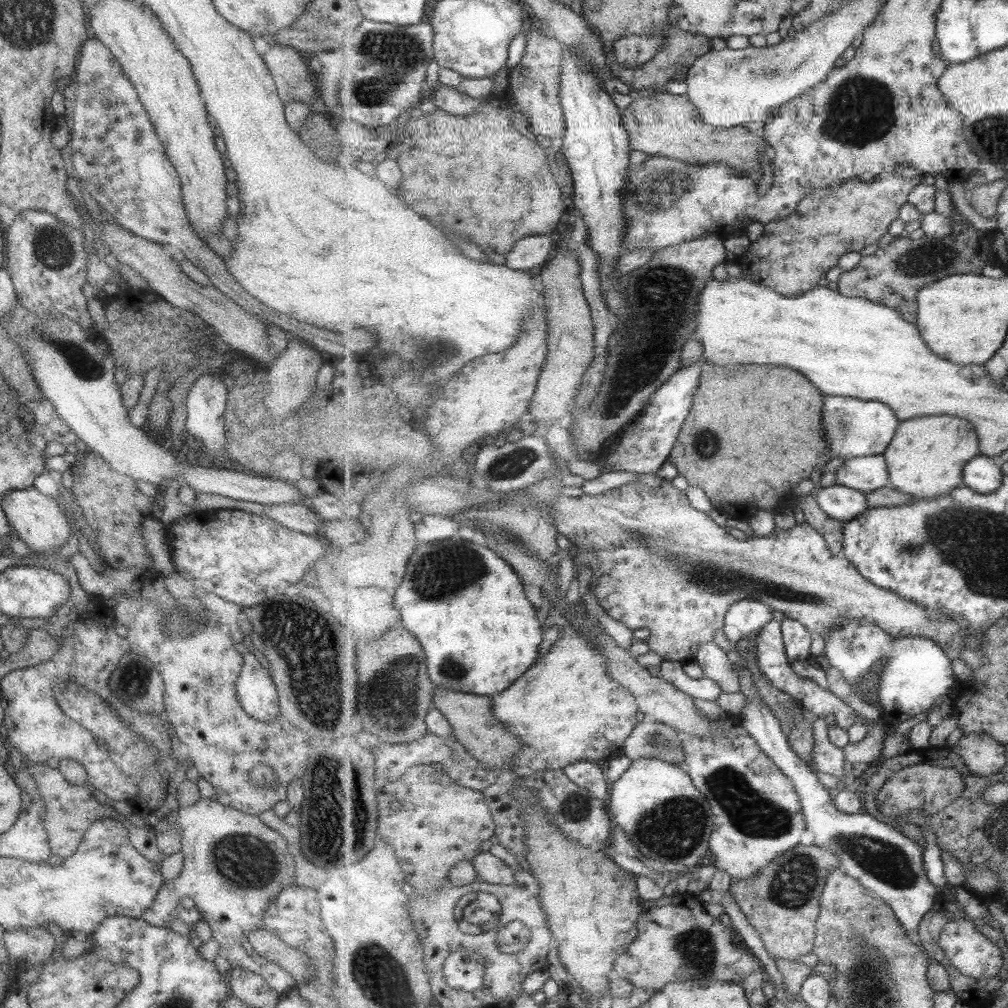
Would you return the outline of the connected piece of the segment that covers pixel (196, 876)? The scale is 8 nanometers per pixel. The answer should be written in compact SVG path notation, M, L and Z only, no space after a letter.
M200 798L191 806L179 806L173 818L180 827L179 851L183 854L183 866L177 878L164 882L153 903L141 914L140 919L151 926L167 928L170 922L177 918L175 905L179 904L183 897L189 897L197 907L199 918L209 925L211 936L219 945L219 956L225 958L231 968L253 971L262 976L267 985L280 994L293 988L296 983L289 972L259 956L248 941L250 932L263 928L262 918L265 909L284 888L293 884L294 863L287 842L275 830L263 825L257 815L241 813L239 810L223 806L214 799Z

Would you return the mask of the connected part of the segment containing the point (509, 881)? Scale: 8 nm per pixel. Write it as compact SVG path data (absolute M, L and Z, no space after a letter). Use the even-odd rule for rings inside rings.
M486 850L474 858L473 864L480 880L503 887L517 884L515 869Z

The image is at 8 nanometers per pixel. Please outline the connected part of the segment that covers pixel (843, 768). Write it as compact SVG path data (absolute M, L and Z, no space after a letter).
M817 715L811 725L814 744L811 754L815 770L848 783L852 777L847 767L844 750L829 742L829 726L826 716Z

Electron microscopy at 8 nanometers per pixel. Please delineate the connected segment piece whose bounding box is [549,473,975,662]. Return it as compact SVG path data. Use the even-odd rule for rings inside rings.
M657 473L640 474L635 481L621 485L613 490L606 491L600 495L584 494L581 497L571 497L565 494L557 496L553 502L549 502L551 514L555 517L559 533L565 536L571 544L577 546L578 556L576 558L577 564L585 562L592 570L592 577L590 579L591 590L596 594L599 604L609 613L609 616L625 623L629 629L639 630L647 628L651 630L651 636L648 638L647 643L650 650L658 654L665 661L680 661L684 662L686 659L695 658L699 653L699 647L703 643L713 641L715 632L726 625L726 614L729 612L731 606L743 598L751 598L759 600L763 604L767 604L774 611L777 610L783 613L786 618L793 618L793 620L804 624L811 634L817 634L827 637L827 632L831 629L837 629L839 625L843 625L843 621L847 619L862 619L867 618L883 628L885 632L892 636L892 639L901 638L901 636L920 636L927 637L938 643L943 647L943 650L950 655L951 660L963 658L963 651L965 648L965 637L969 634L975 635L973 630L963 628L961 622L957 622L955 618L947 616L945 612L935 612L935 610L927 610L927 606L919 604L919 602L911 602L909 598L903 598L901 594L895 594L895 590L887 590L881 586L877 586L871 582L870 579L865 578L860 572L858 567L851 562L851 559L845 557L843 553L835 555L831 552L830 547L827 546L826 538L809 523L804 525L795 525L791 530L776 529L771 535L766 537L750 536L747 540L737 540L731 536L728 528L723 528L715 519L711 517L709 512L702 512L696 510L691 506L689 498L684 491L678 490L671 484L670 480L661 478Z

